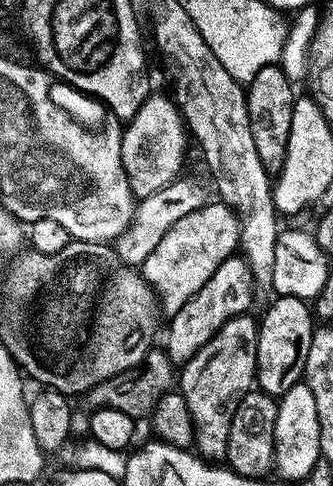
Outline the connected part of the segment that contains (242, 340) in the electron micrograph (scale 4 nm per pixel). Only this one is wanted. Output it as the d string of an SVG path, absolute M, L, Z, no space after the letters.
M247 313L226 320L215 336L178 370L178 392L186 400L194 420L195 453L213 464L223 463L227 459L234 412L238 412L242 396L250 393L256 381L256 349L260 328L257 319L252 317L251 313Z

